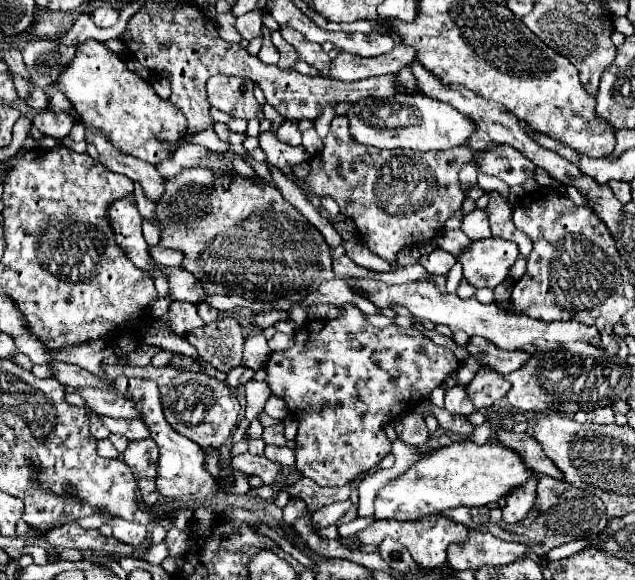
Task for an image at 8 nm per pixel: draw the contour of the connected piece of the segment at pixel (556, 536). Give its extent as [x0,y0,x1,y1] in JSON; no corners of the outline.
[483,477,609,555]

